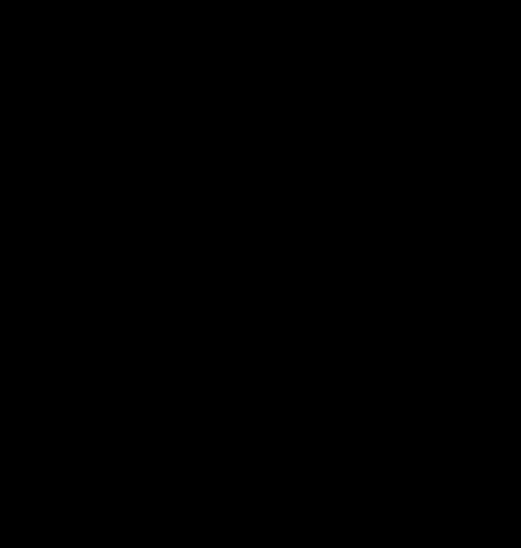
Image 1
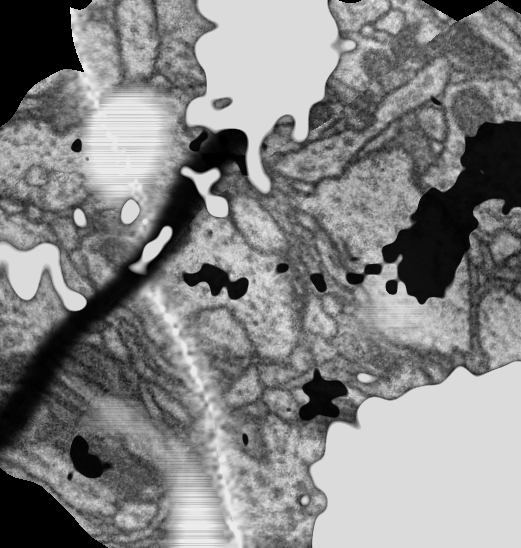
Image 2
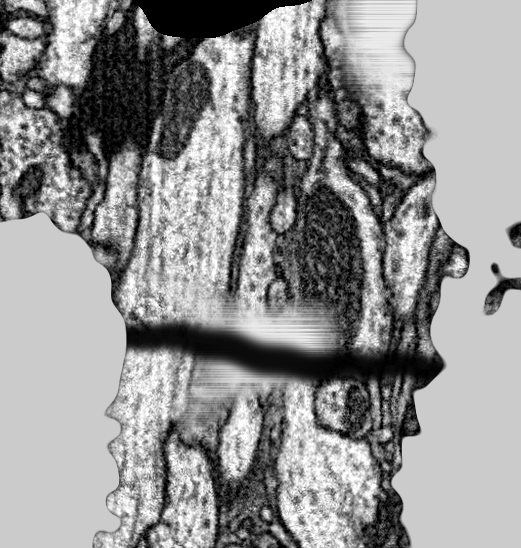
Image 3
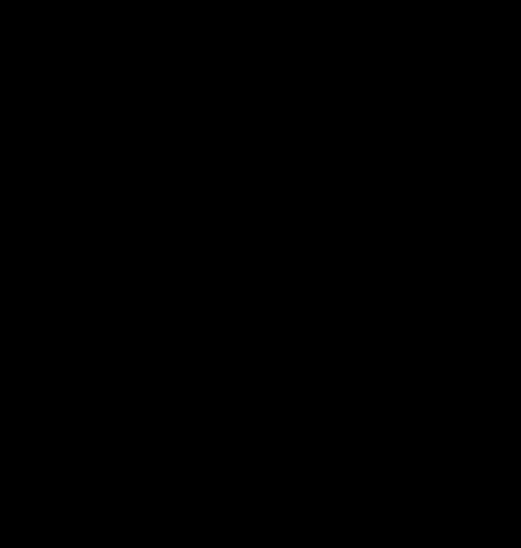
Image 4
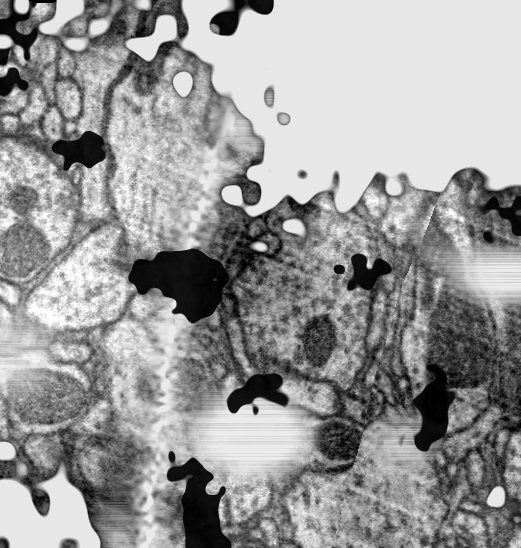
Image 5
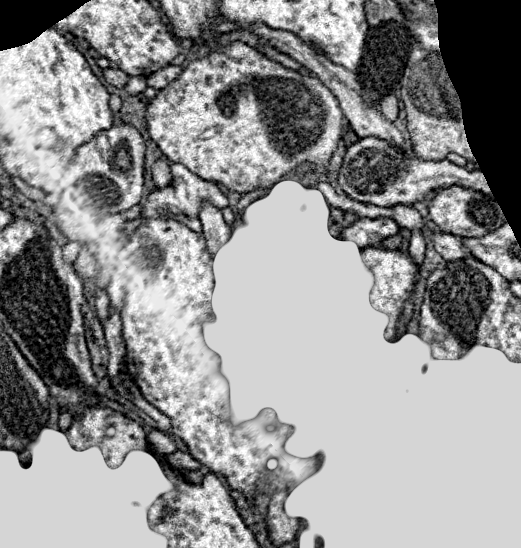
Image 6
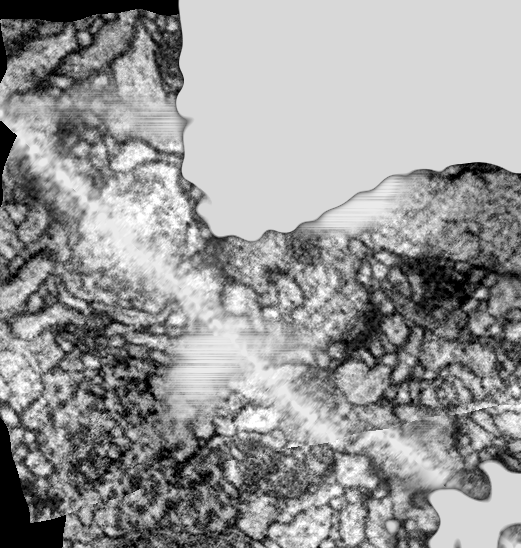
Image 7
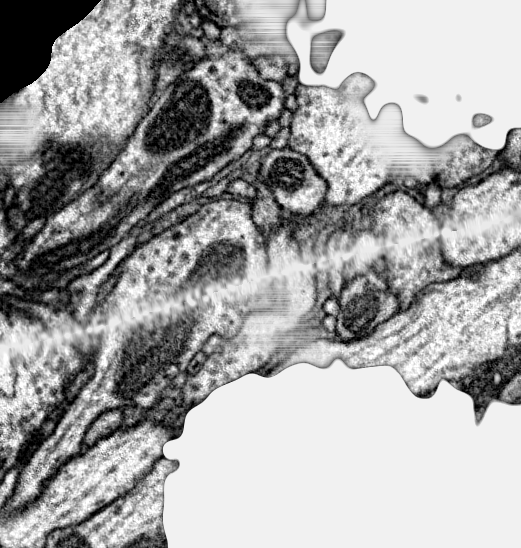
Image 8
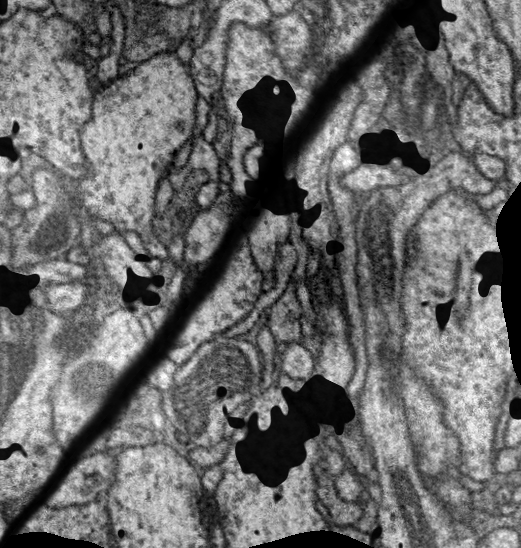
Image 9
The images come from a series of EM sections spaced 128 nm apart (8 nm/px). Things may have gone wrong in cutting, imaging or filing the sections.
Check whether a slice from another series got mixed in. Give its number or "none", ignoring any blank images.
7

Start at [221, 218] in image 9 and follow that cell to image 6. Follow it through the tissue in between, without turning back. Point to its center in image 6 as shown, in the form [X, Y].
[217, 235]

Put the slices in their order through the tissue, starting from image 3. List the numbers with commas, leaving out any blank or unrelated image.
3, 8, 5, 6, 2, 9

